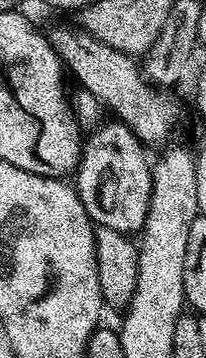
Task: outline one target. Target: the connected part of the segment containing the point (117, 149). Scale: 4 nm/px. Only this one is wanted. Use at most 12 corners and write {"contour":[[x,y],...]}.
{"contour":[[117,119],[85,138],[76,188],[95,226],[141,234],[142,140]]}

